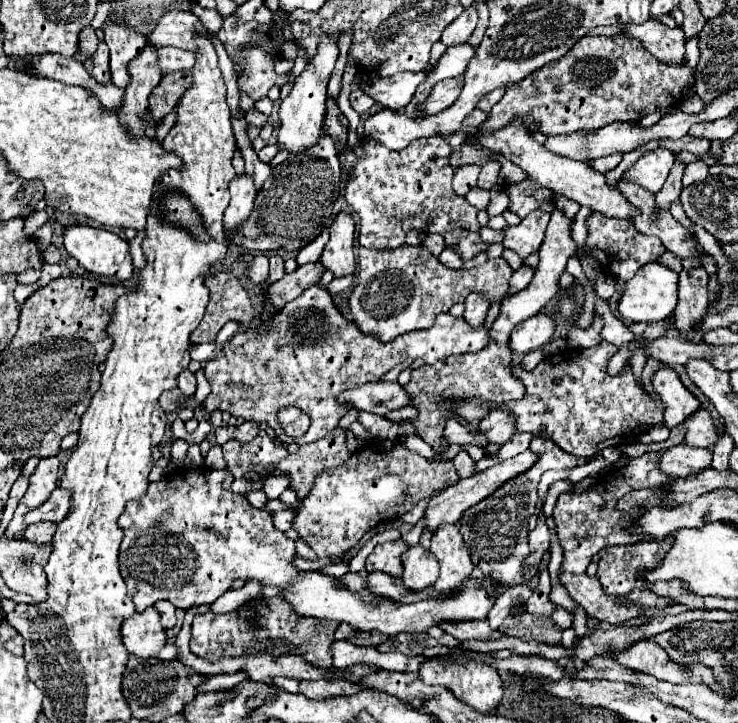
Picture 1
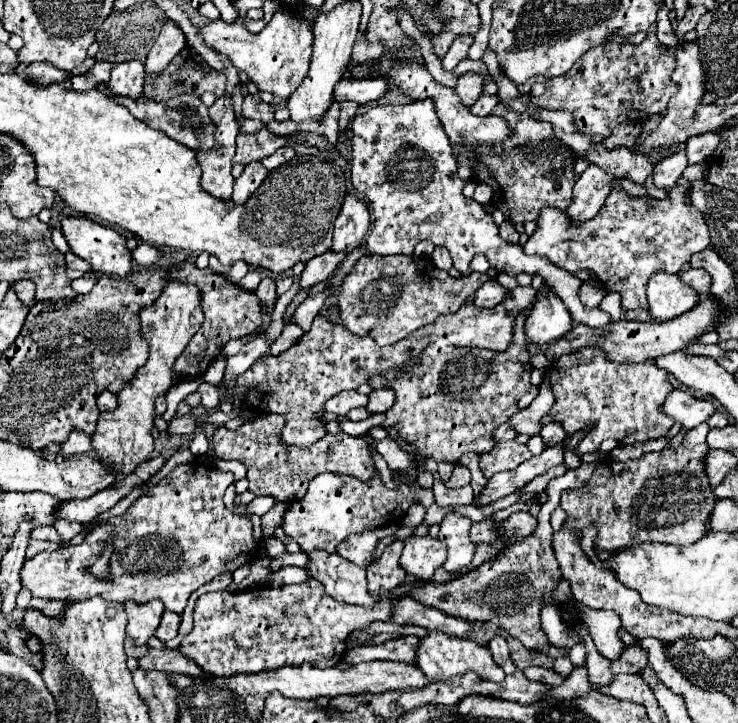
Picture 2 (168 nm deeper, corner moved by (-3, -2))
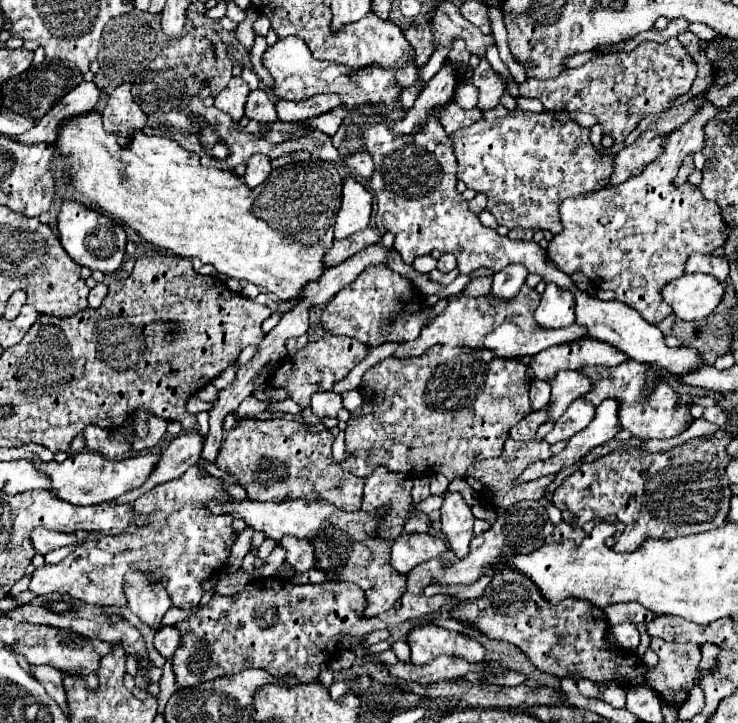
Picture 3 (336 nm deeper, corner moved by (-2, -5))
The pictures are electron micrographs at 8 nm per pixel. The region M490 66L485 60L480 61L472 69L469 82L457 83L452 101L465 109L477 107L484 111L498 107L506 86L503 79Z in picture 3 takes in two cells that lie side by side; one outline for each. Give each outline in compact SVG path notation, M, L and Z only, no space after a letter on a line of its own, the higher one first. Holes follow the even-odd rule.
M482 60L471 71L470 83L479 91L477 108L482 111L498 107L501 102L500 97L506 89L503 79L490 66Z
M459 81L452 96L452 101L456 102L461 108L472 109L477 107L478 93L476 86L471 84L470 81L466 83Z

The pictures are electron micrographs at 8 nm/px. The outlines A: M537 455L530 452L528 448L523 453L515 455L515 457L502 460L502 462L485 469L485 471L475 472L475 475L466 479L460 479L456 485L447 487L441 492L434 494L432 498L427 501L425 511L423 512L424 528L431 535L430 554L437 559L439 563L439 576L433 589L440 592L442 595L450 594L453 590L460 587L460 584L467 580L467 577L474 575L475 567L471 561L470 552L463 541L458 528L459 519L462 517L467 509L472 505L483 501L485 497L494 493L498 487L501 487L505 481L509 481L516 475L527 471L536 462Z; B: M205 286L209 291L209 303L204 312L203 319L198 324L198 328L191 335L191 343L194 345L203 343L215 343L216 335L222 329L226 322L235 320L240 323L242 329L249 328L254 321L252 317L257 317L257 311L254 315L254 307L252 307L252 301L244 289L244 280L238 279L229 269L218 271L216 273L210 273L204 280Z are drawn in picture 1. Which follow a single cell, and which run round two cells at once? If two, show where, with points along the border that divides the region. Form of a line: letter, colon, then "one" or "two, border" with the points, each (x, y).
A: two, border (457, 524), (443, 523), (433, 532)
B: one

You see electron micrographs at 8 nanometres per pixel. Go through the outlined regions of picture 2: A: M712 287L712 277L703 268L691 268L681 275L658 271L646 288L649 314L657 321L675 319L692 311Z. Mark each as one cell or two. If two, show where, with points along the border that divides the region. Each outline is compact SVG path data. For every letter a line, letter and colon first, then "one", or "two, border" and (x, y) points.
A: two, border (680, 275), (691, 286), (703, 298)

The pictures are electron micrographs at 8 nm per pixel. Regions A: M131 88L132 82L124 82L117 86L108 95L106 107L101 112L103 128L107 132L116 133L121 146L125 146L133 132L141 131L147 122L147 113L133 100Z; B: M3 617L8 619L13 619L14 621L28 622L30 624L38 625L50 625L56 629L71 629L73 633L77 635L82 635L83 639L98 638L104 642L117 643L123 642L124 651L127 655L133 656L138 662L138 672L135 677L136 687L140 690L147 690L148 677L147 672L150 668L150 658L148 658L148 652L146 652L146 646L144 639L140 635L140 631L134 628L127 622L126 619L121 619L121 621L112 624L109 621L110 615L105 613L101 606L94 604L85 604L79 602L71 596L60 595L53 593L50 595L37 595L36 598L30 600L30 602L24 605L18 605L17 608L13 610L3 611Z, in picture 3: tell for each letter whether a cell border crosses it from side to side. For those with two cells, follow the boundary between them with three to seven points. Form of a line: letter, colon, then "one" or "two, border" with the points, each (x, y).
A: one
B: one

